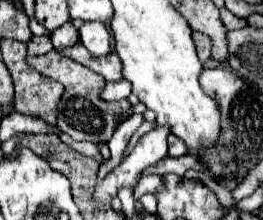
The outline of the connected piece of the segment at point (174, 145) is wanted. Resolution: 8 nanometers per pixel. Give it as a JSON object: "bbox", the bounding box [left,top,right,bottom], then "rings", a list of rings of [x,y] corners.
{"bbox":[167,134,187,158],"rings":[[[171,134],[167,140],[169,140],[169,156],[177,158],[177,156],[187,154],[187,146],[185,146],[177,136],[173,136],[173,134]]]}

